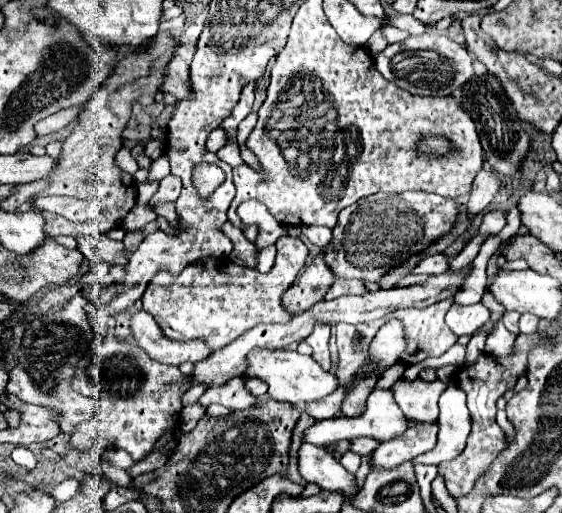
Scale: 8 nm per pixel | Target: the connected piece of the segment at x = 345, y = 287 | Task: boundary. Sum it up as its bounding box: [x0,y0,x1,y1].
[325,278,365,300]

